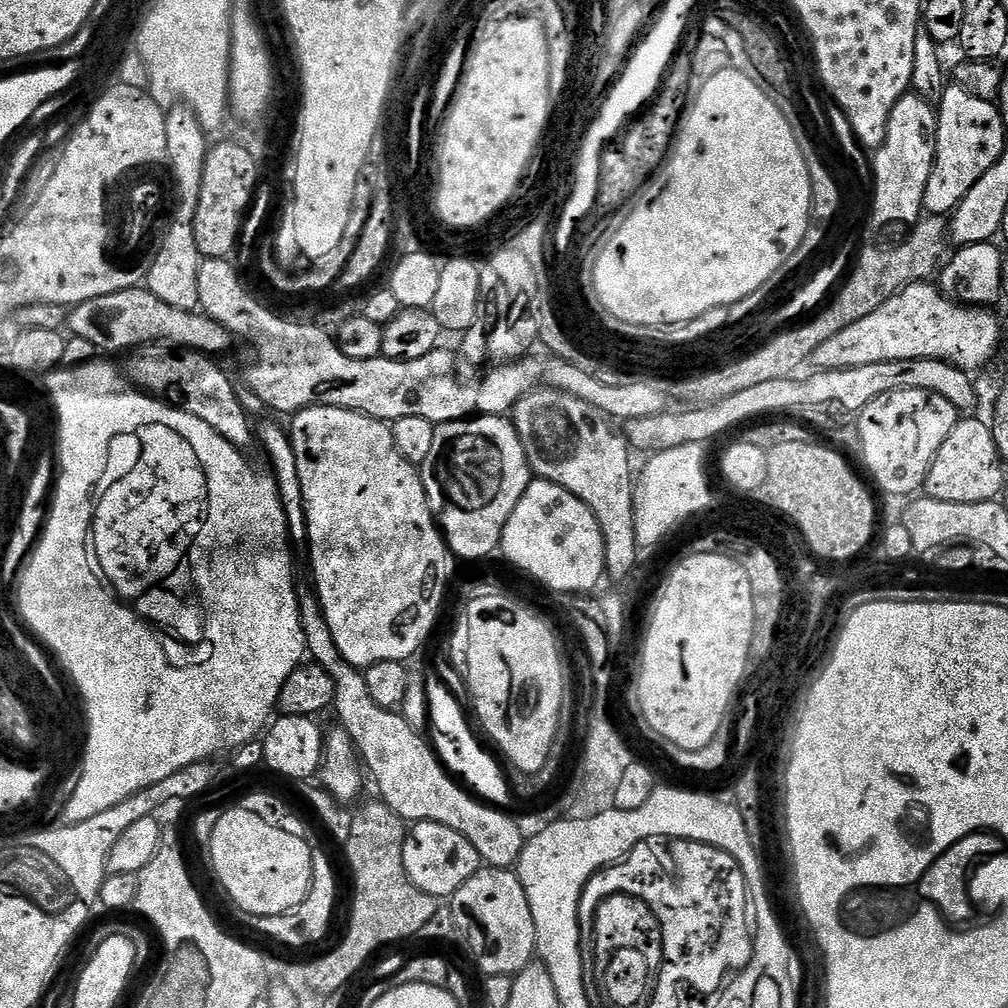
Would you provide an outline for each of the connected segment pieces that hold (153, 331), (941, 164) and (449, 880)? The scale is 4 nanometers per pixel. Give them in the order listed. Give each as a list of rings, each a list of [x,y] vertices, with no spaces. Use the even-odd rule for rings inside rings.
[[[137,286],[106,294],[102,298],[90,298],[75,305],[67,313],[66,328],[78,338],[90,338],[101,353],[124,352],[153,342],[176,344],[179,348],[192,348],[195,352],[217,354],[224,352],[230,343],[227,330],[204,315],[203,311],[187,312],[174,306],[166,306],[162,298],[149,292],[147,287]]]
[[[958,83],[945,87],[936,114],[936,161],[924,191],[925,213],[944,216],[956,211],[962,198],[974,190],[974,182],[978,182],[1006,150],[1004,128],[1006,121],[993,101],[970,94]]]
[[[417,820],[407,829],[402,850],[406,874],[418,890],[437,898],[451,898],[482,867],[478,850],[458,830],[438,822]]]

